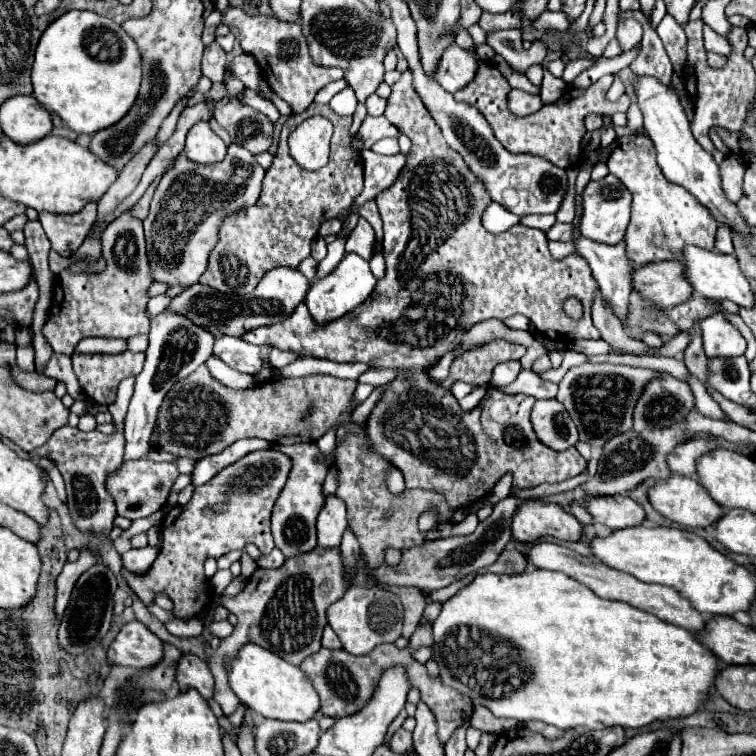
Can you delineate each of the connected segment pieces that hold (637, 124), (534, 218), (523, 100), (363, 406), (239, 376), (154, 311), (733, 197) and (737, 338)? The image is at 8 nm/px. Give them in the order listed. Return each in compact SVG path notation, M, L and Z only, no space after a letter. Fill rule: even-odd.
M636 103L630 105L630 109L626 111L626 117L628 117L628 125L626 127L630 127L630 129L640 129L642 127L642 113L640 113Z
M528 215L528 217L522 217L520 223L540 229L540 231L548 231L556 223L556 217L554 215Z
M512 89L508 93L508 111L512 115L518 115L518 117L526 117L526 115L532 115L536 113L540 107L542 107L542 99L540 95L532 95L532 93L526 93L522 89Z
M376 389L364 403L360 403L360 405L354 409L352 419L350 419L350 425L362 425L362 423L366 423L368 415L370 415L370 411L372 411L372 405L374 405L374 401L376 401L376 397L380 397L378 389Z
M214 355L206 361L206 367L210 369L212 377L218 379L220 383L232 387L232 389L246 389L250 387L252 383L256 383L256 379L252 375L244 375L244 373L238 373L236 369L224 365L222 361L218 361Z
M164 295L152 297L152 299L148 301L148 305L146 305L146 315L148 315L148 319L154 319L156 315L160 315L160 313L168 307L168 303L170 303L170 297L164 297Z
M728 155L726 161L720 165L720 177L722 177L722 189L724 195L732 203L736 203L742 197L742 183L744 183L744 163L738 155Z
M710 315L702 321L704 353L708 359L738 357L746 351L746 339L722 315Z

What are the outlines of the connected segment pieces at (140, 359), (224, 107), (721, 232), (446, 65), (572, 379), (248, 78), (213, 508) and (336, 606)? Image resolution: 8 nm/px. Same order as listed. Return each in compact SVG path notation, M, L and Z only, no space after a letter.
M122 351L116 355L72 355L74 373L82 391L100 405L116 399L116 389L128 375L138 375L145 362L145 353Z
M238 97L220 99L214 117L228 131L232 143L246 147L252 155L268 151L272 145L272 121Z
M724 225L718 227L714 249L720 251L720 253L730 253L730 235L728 235L728 227L724 227Z
M452 43L440 59L440 67L436 69L436 81L448 93L456 93L464 89L468 83L472 83L472 79L476 77L478 71L476 61L478 59L472 51L460 49L456 43Z
M584 363L580 367L572 367L566 371L564 379L558 385L556 397L572 415L572 421L580 431L580 441L602 447L614 435L632 429L632 411L636 399L640 397L644 383L648 383L648 379L652 377L656 377L656 371L652 369L636 369L610 363Z
M246 53L236 55L236 57L230 61L228 75L240 79L246 87L256 89L256 93L258 93L258 75L260 75L260 69L256 67L252 55L246 55Z
M278 449L252 451L246 457L238 459L236 463L224 467L206 485L196 487L192 493L192 499L186 505L176 505L164 515L164 519L162 519L162 547L160 547L160 553L158 553L156 561L152 563L152 567L142 575L132 575L128 569L122 569L122 575L124 575L126 583L130 585L130 589L146 605L154 603L156 595L162 595L162 593L168 595L174 601L174 605L176 605L174 613L180 619L196 617L200 609L210 607L213 596L212 592L208 592L210 583L204 575L204 561L208 557L218 559L220 555L226 555L236 549L242 551L248 543L254 543L262 555L268 555L274 549L274 541L272 541L272 533L270 533L270 513L272 513L274 501L278 497L278 491L286 485L290 469L292 469L292 459Z
M350 587L342 599L328 607L326 615L342 647L352 655L366 655L380 643L394 643L402 633L402 603L398 595L388 589Z

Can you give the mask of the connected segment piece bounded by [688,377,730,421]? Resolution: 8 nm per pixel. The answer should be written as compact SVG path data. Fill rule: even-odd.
M690 377L688 379L688 385L692 387L692 393L694 393L694 399L696 399L696 409L706 415L706 417L712 417L712 419L724 419L724 421L730 421L730 417L720 409L720 405L708 395L708 391L704 389L704 385L696 379L696 377Z

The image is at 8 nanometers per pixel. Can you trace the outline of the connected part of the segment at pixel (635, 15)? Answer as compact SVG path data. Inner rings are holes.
M620 11L618 19L636 19L644 27L644 43L642 43L642 59L634 59L630 69L640 75L654 75L662 83L670 85L672 63L666 55L666 49L656 33L656 29L648 23L642 11Z

